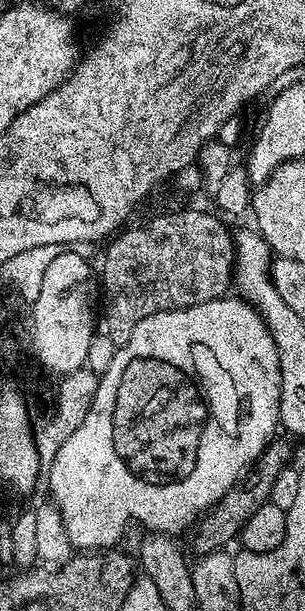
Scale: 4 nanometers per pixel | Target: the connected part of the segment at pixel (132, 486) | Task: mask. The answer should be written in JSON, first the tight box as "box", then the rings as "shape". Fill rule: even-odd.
{"box":[48,297,280,553],"shape":[[[241,297],[230,298],[218,298],[179,311],[152,313],[151,316],[144,317],[132,329],[127,343],[115,350],[105,371],[101,372],[90,411],[80,427],[64,441],[48,466],[49,498],[58,508],[64,521],[64,529],[68,529],[68,541],[75,552],[89,553],[117,548],[130,519],[143,523],[147,532],[177,533],[176,531],[182,531],[185,527],[193,528],[199,518],[214,508],[228,493],[228,489],[232,489],[232,485],[257,464],[258,458],[266,451],[266,446],[275,438],[274,430],[279,430],[280,427],[280,353],[276,353],[276,341],[272,341],[272,333],[266,328],[266,322],[257,309]]]}

